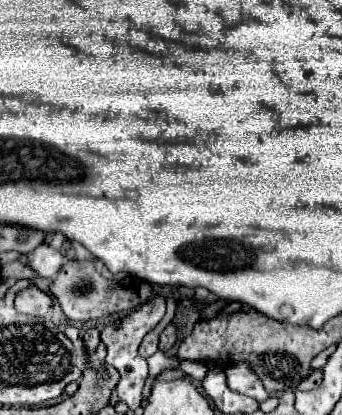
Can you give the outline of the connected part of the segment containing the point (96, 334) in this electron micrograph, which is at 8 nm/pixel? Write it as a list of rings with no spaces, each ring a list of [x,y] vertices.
[[[88,329],[88,331],[84,331],[82,341],[84,341],[84,349],[86,349],[88,357],[90,357],[90,353],[94,353],[96,347],[98,347],[98,343],[100,343],[100,331],[96,331],[96,329]]]

